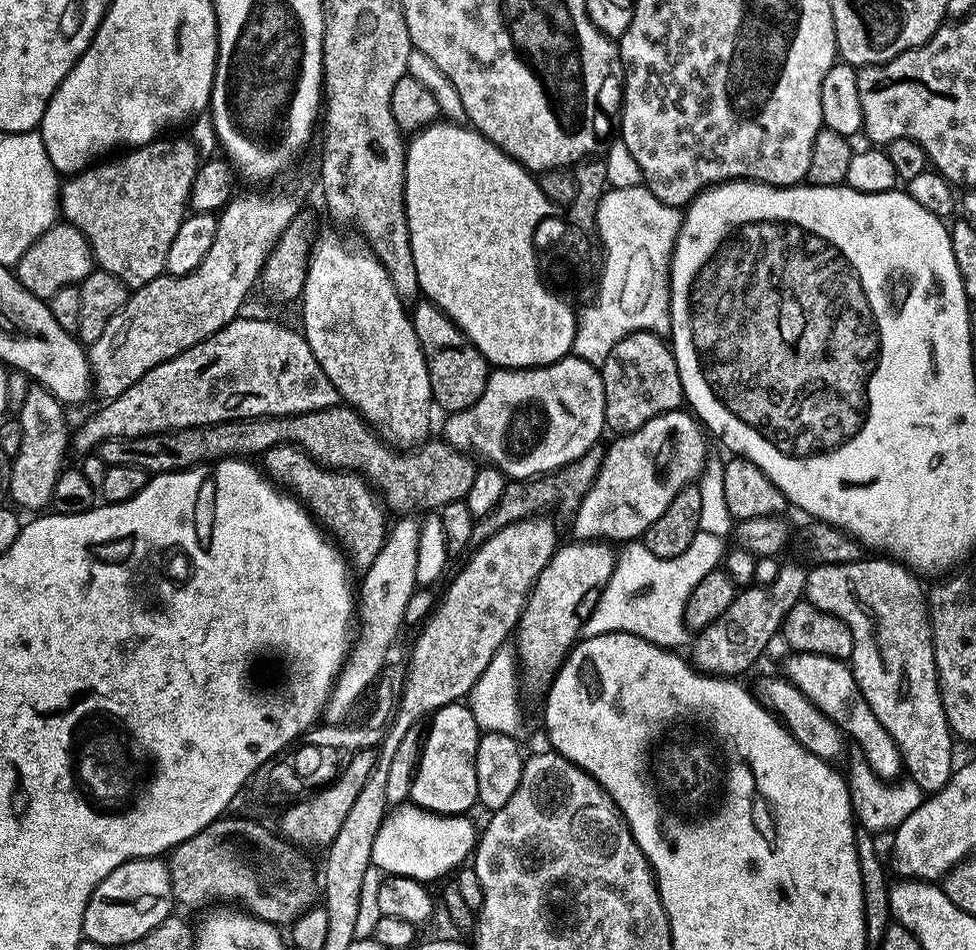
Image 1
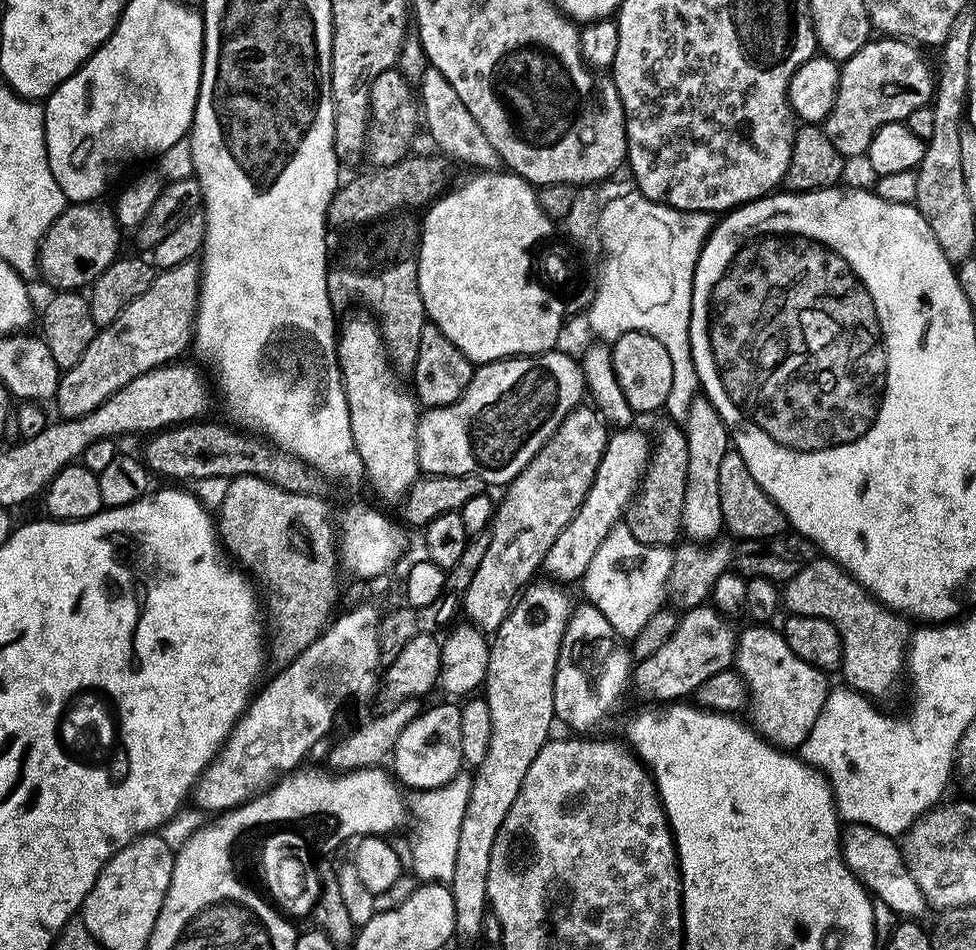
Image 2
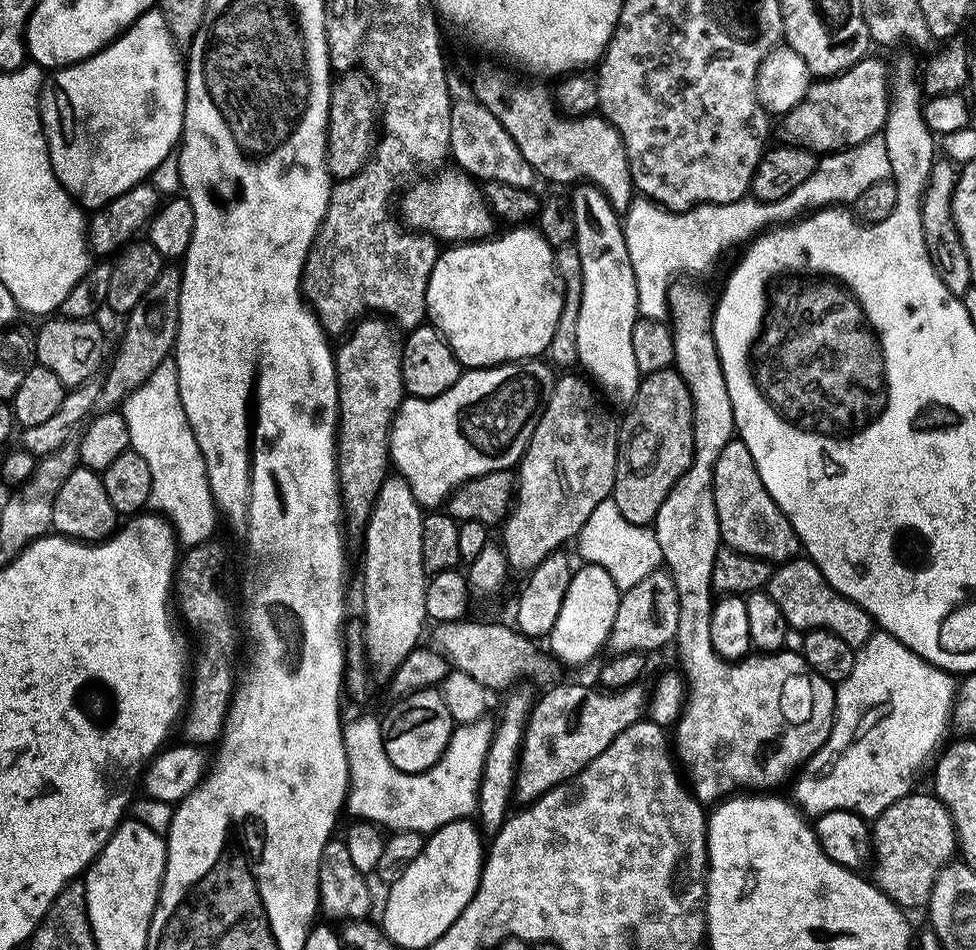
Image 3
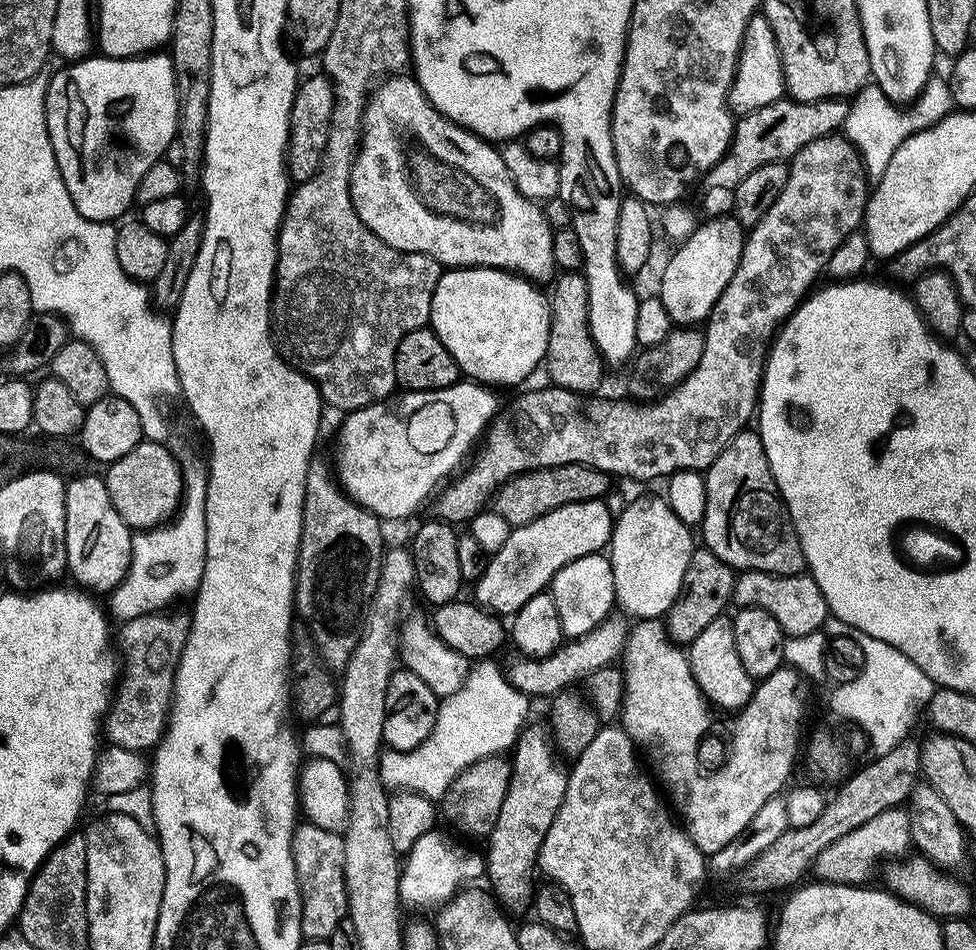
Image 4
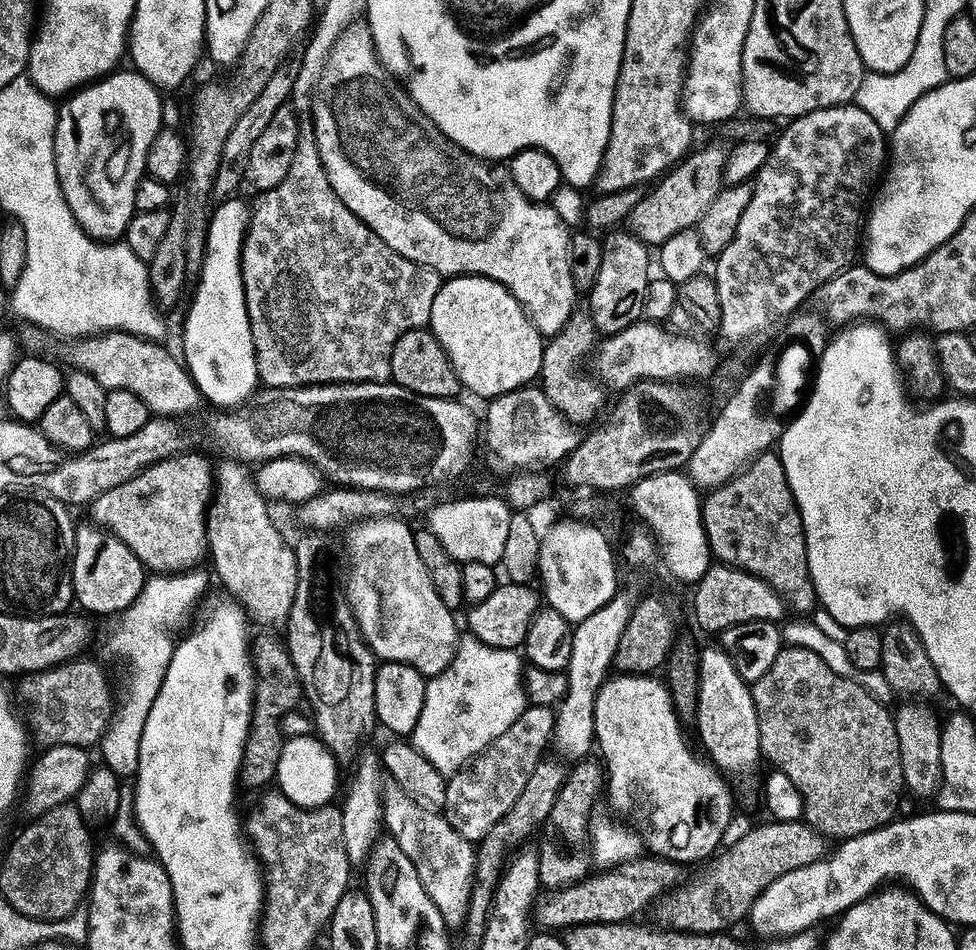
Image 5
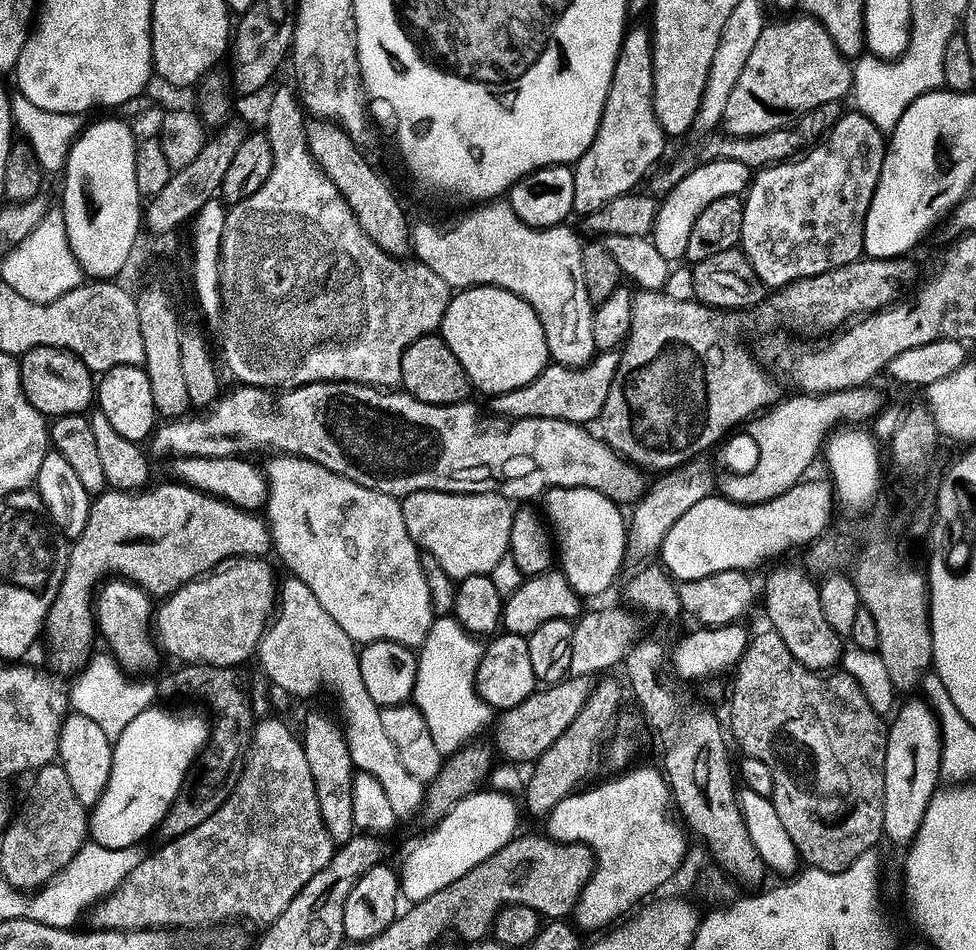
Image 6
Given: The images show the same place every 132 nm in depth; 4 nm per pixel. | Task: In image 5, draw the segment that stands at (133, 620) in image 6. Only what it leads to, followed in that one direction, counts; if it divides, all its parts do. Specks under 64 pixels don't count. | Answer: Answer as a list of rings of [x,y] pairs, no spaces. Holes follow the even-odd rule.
[[[95,522],[87,523],[81,523],[76,529],[76,553],[72,568],[75,603],[96,616],[119,617],[132,608],[142,594],[146,569],[138,554],[134,554],[126,542]]]

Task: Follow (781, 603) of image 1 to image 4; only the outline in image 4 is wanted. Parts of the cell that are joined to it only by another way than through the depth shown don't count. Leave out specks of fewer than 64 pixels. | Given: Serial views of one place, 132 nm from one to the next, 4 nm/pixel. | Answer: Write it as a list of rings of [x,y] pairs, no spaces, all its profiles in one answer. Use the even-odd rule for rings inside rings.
[[[540,724],[528,726],[520,733],[519,741],[514,747],[516,758],[512,763],[512,781],[509,786],[509,793],[506,794],[506,802],[502,805],[502,814],[498,817],[498,822],[493,826],[493,832],[487,841],[488,852],[486,851],[487,879],[492,879],[493,893],[501,892],[504,900],[508,903],[508,908],[512,912],[520,912],[524,907],[531,905],[534,900],[534,880],[538,877],[538,865],[540,862],[540,851],[546,842],[546,836],[550,834],[550,828],[554,826],[554,818],[564,805],[566,790],[568,789],[569,769],[564,768],[565,761],[558,751],[552,733],[547,727]]]

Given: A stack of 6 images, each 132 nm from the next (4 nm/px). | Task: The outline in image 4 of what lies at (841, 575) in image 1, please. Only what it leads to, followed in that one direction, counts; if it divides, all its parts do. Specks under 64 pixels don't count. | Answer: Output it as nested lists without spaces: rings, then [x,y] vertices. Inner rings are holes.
[[[745,572],[736,577],[737,609],[766,610],[782,626],[785,637],[805,638],[815,632],[825,631],[824,623],[830,620],[828,603],[811,574],[802,576],[771,576],[765,572]]]

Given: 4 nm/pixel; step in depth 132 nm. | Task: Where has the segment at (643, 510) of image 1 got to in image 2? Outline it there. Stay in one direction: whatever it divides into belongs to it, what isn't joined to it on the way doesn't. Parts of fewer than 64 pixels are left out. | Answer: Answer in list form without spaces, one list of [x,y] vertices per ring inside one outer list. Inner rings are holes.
[[[620,430],[609,439],[608,449],[598,468],[598,478],[586,498],[578,514],[558,534],[558,542],[550,546],[550,554],[546,554],[543,571],[548,572],[547,579],[559,582],[564,586],[579,585],[584,579],[590,562],[594,562],[594,554],[602,550],[602,542],[610,538],[615,528],[621,527],[637,496],[640,495],[640,485],[644,483],[644,476],[648,473],[648,463],[652,460],[653,441],[648,440],[637,430]]]

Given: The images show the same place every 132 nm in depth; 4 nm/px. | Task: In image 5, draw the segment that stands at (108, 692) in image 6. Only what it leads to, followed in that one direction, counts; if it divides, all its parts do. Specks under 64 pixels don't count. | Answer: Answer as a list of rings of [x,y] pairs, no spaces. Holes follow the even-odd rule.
[[[193,570],[179,574],[156,574],[145,583],[142,594],[134,602],[134,606],[123,613],[119,621],[120,629],[112,636],[112,648],[120,656],[128,659],[128,693],[119,697],[118,707],[114,712],[114,719],[108,726],[108,732],[100,741],[99,751],[104,751],[103,765],[119,778],[135,777],[140,768],[142,754],[142,734],[146,734],[146,718],[150,718],[150,710],[158,700],[162,690],[162,682],[166,682],[166,674],[170,670],[170,662],[176,653],[177,637],[172,637],[172,631],[188,616],[188,611],[195,606],[208,588],[208,576],[204,570]]]

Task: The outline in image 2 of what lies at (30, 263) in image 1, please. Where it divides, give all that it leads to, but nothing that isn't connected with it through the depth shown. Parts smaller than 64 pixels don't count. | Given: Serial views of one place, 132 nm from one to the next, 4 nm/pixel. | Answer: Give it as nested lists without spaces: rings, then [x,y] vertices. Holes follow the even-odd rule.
[[[95,203],[73,204],[54,222],[40,246],[39,267],[44,272],[44,280],[50,287],[60,292],[80,292],[91,289],[110,266],[121,259],[120,235],[122,229],[115,215],[104,208],[96,208]]]

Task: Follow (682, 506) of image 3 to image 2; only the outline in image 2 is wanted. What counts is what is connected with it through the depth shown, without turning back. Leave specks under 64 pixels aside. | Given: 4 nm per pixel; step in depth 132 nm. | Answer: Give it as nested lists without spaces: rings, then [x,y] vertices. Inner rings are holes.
[[[697,398],[693,402],[686,423],[686,435],[690,450],[690,478],[686,488],[683,535],[689,541],[707,545],[709,542],[719,541],[725,531],[721,471],[722,461],[730,451],[730,437],[718,410],[714,410],[714,406],[706,398]],[[752,626],[749,632],[739,637],[736,649],[735,671],[746,682],[748,695],[750,697],[750,713],[752,712],[751,723],[757,732],[770,744],[776,745],[781,750],[803,749],[806,738],[814,730],[818,718],[824,713],[824,708],[828,704],[830,687],[828,688],[829,677],[820,672],[814,666],[802,662],[790,646],[786,646],[786,638],[783,631],[772,626]]]

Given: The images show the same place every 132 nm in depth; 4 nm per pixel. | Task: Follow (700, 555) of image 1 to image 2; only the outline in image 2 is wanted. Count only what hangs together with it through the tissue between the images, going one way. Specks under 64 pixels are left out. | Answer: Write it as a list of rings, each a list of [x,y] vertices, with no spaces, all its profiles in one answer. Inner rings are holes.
[[[627,526],[615,528],[610,538],[602,542],[602,550],[594,554],[594,562],[590,562],[584,575],[582,589],[588,595],[587,603],[603,614],[619,636],[631,642],[665,607],[664,599],[668,600],[670,596],[674,564],[672,548],[642,546]]]

